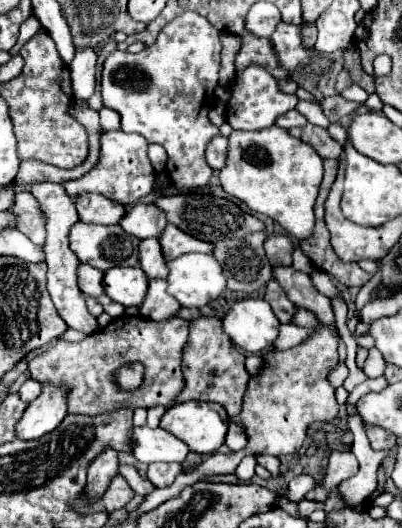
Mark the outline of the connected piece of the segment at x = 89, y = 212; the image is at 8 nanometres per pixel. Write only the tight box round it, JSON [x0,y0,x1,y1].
[76,193,126,225]

